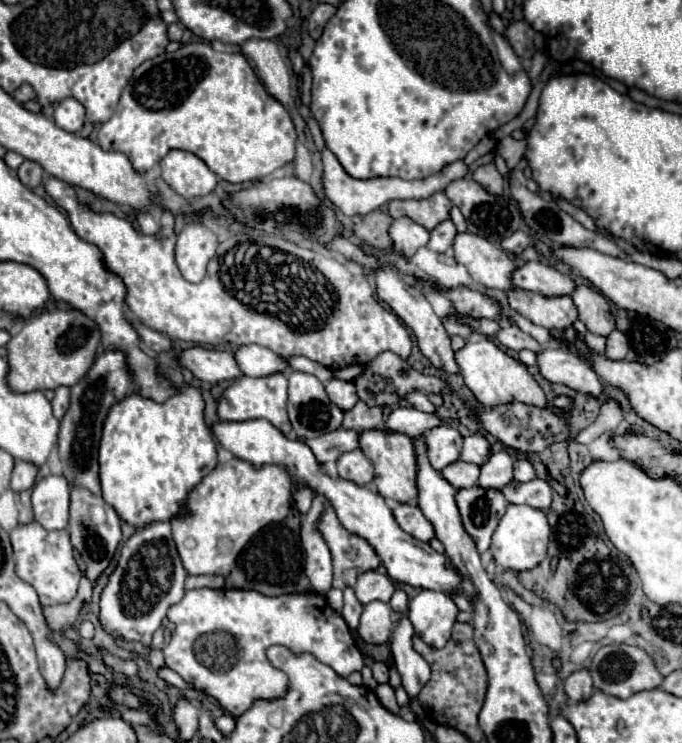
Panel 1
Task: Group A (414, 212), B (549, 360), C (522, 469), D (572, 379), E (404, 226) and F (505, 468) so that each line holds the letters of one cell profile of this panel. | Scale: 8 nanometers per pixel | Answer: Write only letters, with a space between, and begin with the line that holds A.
A
B D
C
E
F

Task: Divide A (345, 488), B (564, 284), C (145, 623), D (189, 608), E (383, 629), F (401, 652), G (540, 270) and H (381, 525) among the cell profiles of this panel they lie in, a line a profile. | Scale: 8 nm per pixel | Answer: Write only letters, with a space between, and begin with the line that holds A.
A H
B G
C
D
E
F

